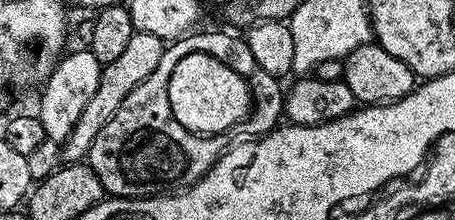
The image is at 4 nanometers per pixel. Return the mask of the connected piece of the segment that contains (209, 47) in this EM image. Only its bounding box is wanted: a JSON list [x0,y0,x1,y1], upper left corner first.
[87,29,284,199]

